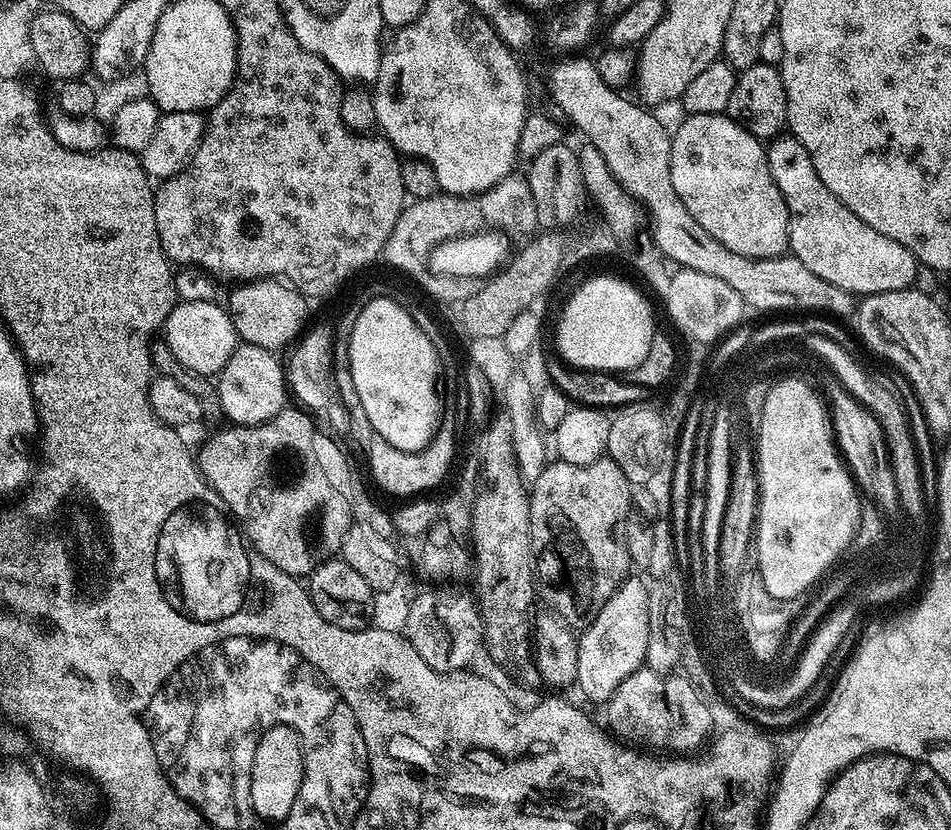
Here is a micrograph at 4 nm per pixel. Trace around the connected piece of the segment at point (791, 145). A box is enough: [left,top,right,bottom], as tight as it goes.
[766,134,917,298]

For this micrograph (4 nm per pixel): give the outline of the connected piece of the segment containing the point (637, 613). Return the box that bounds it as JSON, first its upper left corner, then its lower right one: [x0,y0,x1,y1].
[575,578,650,705]

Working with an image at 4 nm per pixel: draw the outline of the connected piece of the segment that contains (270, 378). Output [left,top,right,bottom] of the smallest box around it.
[214,343,286,426]

